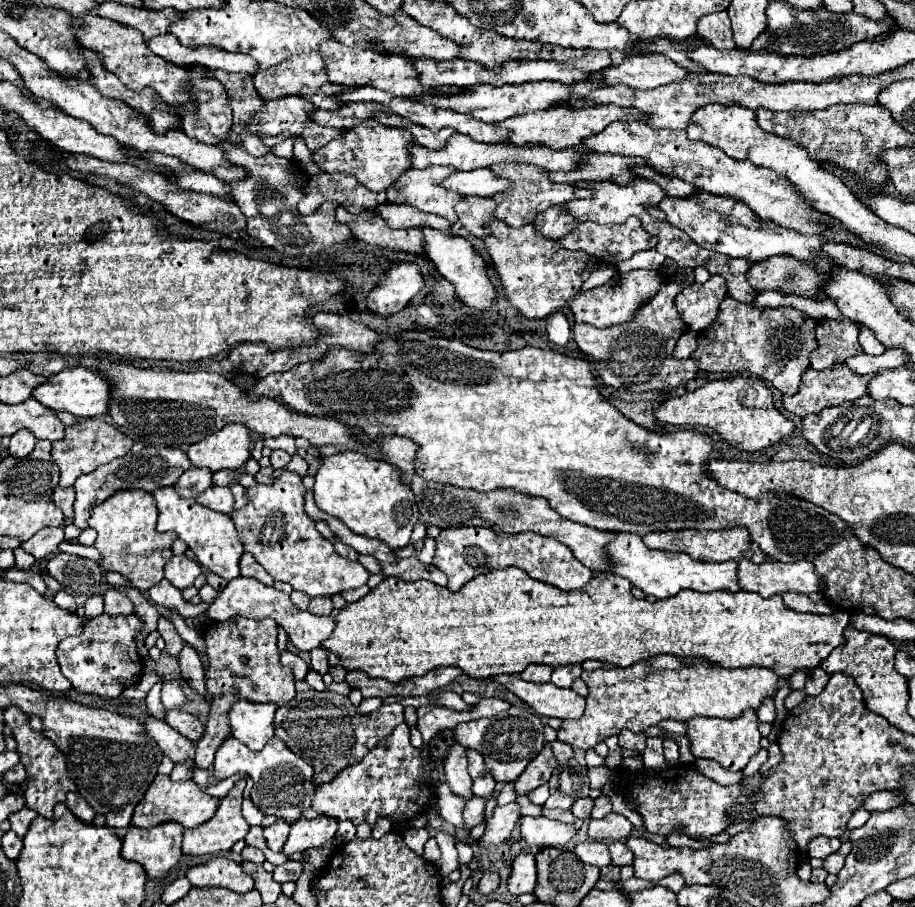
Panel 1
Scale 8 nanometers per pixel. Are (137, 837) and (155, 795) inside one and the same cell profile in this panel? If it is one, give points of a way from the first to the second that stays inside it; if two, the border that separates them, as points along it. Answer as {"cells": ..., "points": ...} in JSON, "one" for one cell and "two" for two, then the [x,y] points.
{"cells":"two","points":[[131,825],[136,825],[140,828],[151,828],[166,822],[174,821],[175,823],[182,824],[182,826],[185,829]]}

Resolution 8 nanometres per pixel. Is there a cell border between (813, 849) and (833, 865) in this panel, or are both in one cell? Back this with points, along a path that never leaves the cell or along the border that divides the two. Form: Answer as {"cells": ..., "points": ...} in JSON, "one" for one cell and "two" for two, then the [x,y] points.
{"cells":"two","points":[[824,860],[828,856],[830,856],[830,854],[833,854],[836,850],[838,850],[838,848],[840,848],[840,846],[842,845],[842,842]]}

